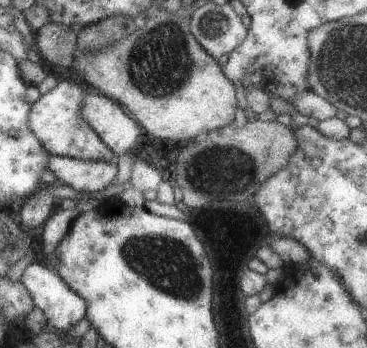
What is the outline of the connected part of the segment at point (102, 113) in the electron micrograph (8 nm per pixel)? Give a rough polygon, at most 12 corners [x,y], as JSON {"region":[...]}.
{"region":[[85,93],[81,116],[111,154],[132,152],[139,127],[115,101]]}

